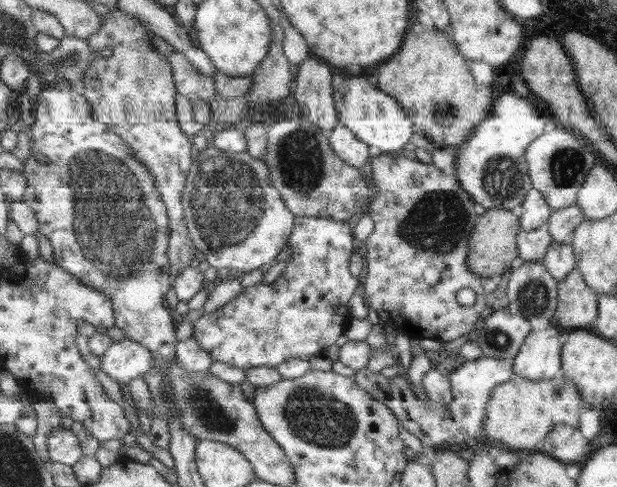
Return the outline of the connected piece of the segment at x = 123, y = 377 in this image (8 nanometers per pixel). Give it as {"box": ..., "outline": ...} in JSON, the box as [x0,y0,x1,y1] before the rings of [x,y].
{"box":[101,338,156,384],"outline":[[[124,338],[118,343],[114,343],[101,358],[102,368],[119,384],[129,384],[138,378],[148,374],[156,365],[153,352],[146,347]]]}

